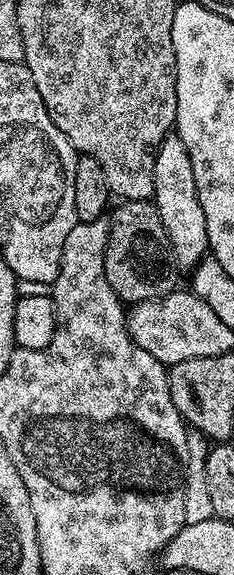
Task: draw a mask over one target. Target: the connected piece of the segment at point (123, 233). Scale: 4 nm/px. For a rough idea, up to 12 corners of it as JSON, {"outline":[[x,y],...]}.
{"outline":[[152,200],[109,221],[107,283],[123,303],[165,297],[179,266]]}

